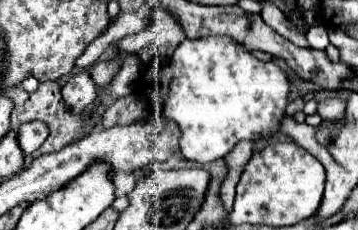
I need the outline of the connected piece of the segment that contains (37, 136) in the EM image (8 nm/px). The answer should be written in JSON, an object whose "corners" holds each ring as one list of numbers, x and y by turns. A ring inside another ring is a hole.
{"corners":[[33,120,33,122,25,122,21,124,21,128,17,130,17,140,19,140,19,146,25,154,31,154,35,152,49,136,49,128,39,122,39,120]]}

